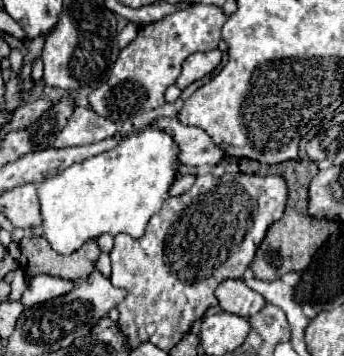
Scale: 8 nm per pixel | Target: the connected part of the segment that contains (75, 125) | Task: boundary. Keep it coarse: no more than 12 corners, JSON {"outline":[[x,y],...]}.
{"outline":[[76,106],[54,148],[112,138],[114,122]]}

